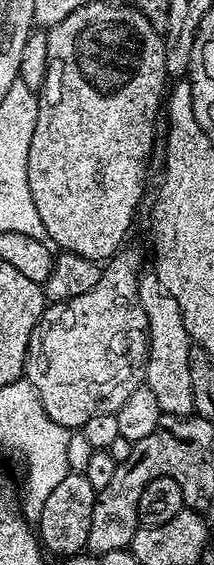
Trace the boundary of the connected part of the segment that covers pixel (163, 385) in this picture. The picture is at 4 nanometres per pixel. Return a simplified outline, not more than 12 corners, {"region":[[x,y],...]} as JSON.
{"region":[[151,270],[139,277],[149,333],[146,387],[160,413],[192,415],[181,306]]}

